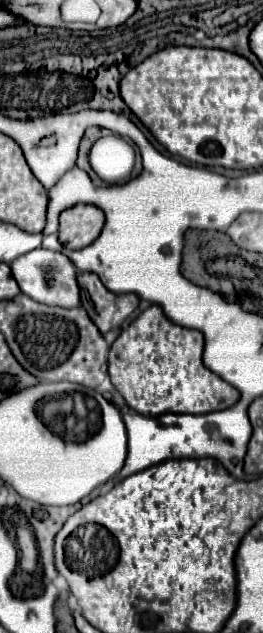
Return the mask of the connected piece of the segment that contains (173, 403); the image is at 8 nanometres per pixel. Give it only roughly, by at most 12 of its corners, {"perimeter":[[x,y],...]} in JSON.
{"perimeter":[[146,308],[110,348],[142,416],[208,414],[240,392],[202,362],[204,336]]}

